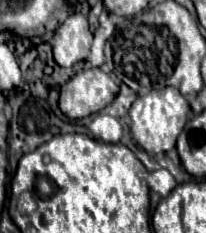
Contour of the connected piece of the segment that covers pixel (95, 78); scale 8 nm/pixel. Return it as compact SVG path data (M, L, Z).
M90 68L74 74L60 88L60 110L68 118L84 118L100 112L118 94L116 82L100 68Z

